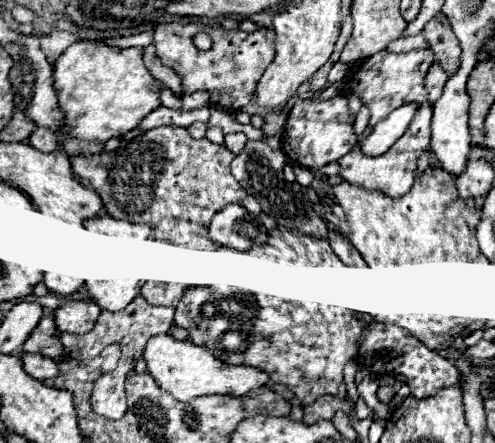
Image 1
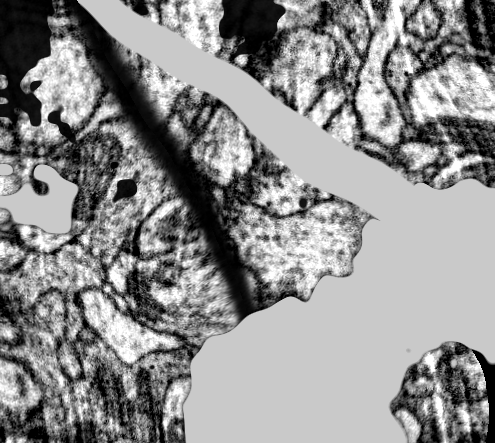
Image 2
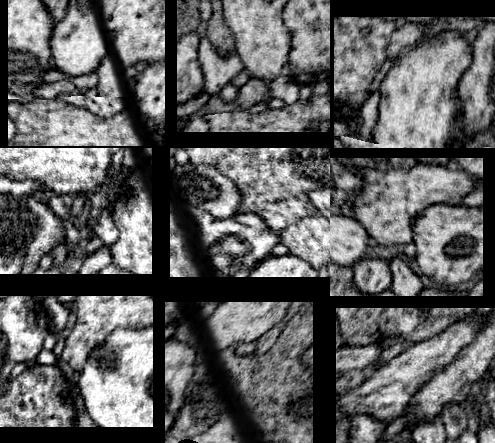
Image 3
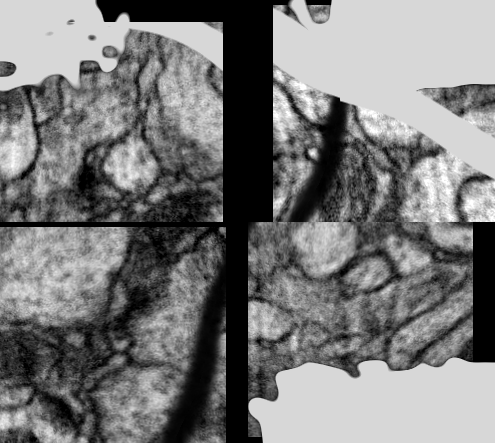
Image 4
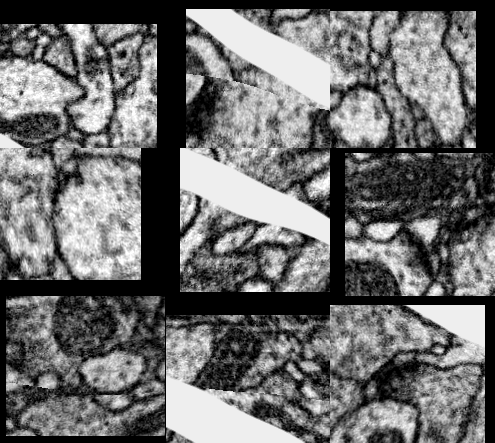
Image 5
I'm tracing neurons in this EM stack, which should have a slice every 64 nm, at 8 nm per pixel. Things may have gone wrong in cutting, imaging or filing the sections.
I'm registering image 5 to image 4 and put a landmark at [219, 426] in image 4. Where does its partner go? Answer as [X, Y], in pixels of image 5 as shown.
[450, 442]

